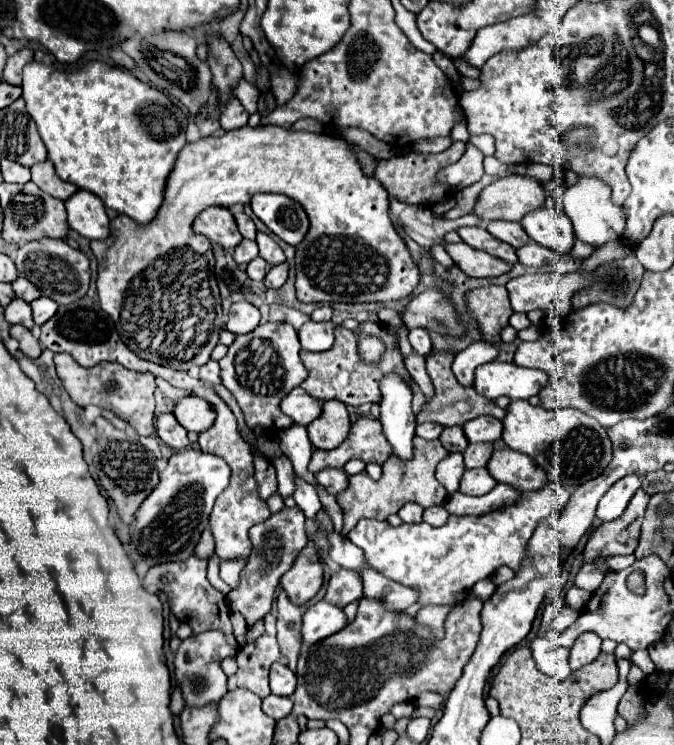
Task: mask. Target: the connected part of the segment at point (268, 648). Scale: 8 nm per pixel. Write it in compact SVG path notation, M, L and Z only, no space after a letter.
M275 616L265 618L265 632L253 646L243 646L237 654L239 674L229 678L229 690L247 688L259 698L269 696L269 668L279 658L279 646L275 638Z

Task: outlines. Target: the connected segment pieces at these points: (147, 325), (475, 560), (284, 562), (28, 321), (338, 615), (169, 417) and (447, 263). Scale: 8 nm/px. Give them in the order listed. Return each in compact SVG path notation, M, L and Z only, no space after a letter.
M243 126L243 128L237 128L237 130L231 130L231 132L225 132L223 136L215 138L215 136L207 136L207 138L201 138L197 142L191 142L187 144L177 160L175 160L175 168L171 172L171 176L167 178L167 190L165 190L165 198L163 198L163 204L159 206L159 212L157 216L149 222L149 224L137 224L135 220L131 220L129 216L125 214L119 214L117 220L111 222L111 236L107 240L93 240L91 242L91 250L93 254L97 256L99 260L99 278L97 278L97 294L99 294L99 302L101 302L101 308L115 320L115 328L121 336L121 340L139 356L139 358L145 358L149 362L155 362L155 364L169 364L171 368L175 370L189 370L191 366L203 366L209 356L211 356L211 350L217 346L219 342L219 332L223 328L223 310L221 310L221 298L219 298L219 288L217 288L217 280L215 280L215 260L213 260L213 252L211 252L211 244L209 240L201 238L199 234L193 232L193 220L197 218L197 214L201 210L205 210L207 206L225 206L225 208L231 208L235 204L247 204L251 200L253 194L259 194L259 192L277 192L277 194L285 194L285 196L291 196L293 200L297 200L299 204L303 204L309 220L311 220L311 228L305 236L305 240L297 246L297 282L295 282L295 288L297 288L297 298L301 302L391 302L391 300L401 300L405 296L409 296L417 282L419 282L419 270L415 266L415 260L411 258L403 238L397 234L391 218L389 218L389 194L387 190L375 180L375 178L367 178L355 158L355 154L351 152L351 148L343 142L343 140L337 140L337 138L331 138L327 134L313 134L313 132L297 132L297 130L287 130L287 128L279 128L279 126L257 126L257 128L251 128L251 126Z
M545 484L537 492L525 492L507 508L483 516L449 516L447 524L439 528L427 522L393 528L389 522L359 520L347 538L365 552L365 562L373 570L393 582L417 588L421 606L453 606L463 592L469 592L475 582L489 578L497 566L517 570L535 526L547 516L562 512L567 500L569 492L559 484Z
M297 506L295 508L283 508L279 514L273 514L269 520L255 524L249 530L249 538L253 542L253 550L247 558L245 568L243 568L239 588L231 590L227 594L227 600L229 600L233 610L239 610L245 616L245 622L251 628L271 612L273 594L275 594L275 588L279 586L281 576L293 566L295 558L299 556L299 552L307 544L305 516Z
M15 298L7 308L5 308L5 320L9 324L21 324L25 328L33 328L33 314L31 314L31 306L19 298Z
M321 600L313 604L303 614L303 626L301 626L301 644L311 646L319 640L325 640L327 636L343 630L347 624L345 612L341 608L335 608L333 604Z
M159 414L157 416L157 436L173 450L185 450L189 446L187 430L175 420L173 414Z
M439 244L439 246L433 246L433 256L435 256L435 260L443 266L443 268L447 268L447 270L451 270L455 264L453 264L453 260L447 256L447 252L445 252L445 248L443 248L443 244Z

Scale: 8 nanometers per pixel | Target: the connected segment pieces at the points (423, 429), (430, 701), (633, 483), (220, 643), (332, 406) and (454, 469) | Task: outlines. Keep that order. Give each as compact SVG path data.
M425 422L425 424L417 424L417 430L415 434L425 438L425 440L437 440L439 434L441 434L441 424L435 424L435 422Z
M425 692L423 696L415 698L415 706L425 706L425 708L433 708L433 710L441 710L443 702L447 696L439 696L439 692Z
M625 476L617 484L613 484L607 490L607 494L599 500L597 520L601 524L611 522L611 520L617 520L623 514L623 510L627 508L629 500L637 492L637 488L641 488L641 480L637 476Z
M209 630L197 636L189 636L181 642L179 650L175 652L175 678L181 686L185 708L203 708L207 704L217 704L227 694L227 676L221 670L221 660L231 654L231 646L227 644L221 632Z
M339 400L323 402L323 416L317 418L307 426L309 440L319 450L333 450L337 448L351 428L351 420L347 414L345 404Z
M451 452L445 460L441 460L441 462L437 464L435 476L437 476L437 480L445 486L445 490L447 490L449 494L455 494L457 488L459 488L459 480L461 480L463 472L465 472L463 454Z

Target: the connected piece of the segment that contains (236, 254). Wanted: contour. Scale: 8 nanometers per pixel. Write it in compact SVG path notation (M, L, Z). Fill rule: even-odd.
M241 240L241 244L233 250L233 258L237 264L241 262L251 262L253 258L257 258L259 252L257 252L257 242L253 240Z

